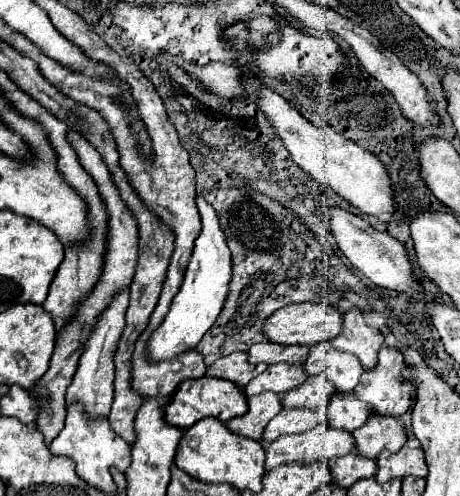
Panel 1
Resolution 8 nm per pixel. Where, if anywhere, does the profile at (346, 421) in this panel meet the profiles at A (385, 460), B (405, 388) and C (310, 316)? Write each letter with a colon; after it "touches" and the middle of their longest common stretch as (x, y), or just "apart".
A: apart
B: touches (363, 401)
C: apart

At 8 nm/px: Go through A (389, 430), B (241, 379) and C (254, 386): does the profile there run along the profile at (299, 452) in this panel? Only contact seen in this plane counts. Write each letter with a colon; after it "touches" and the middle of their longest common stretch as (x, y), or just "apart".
A: touches (354, 441)
B: apart
C: apart

